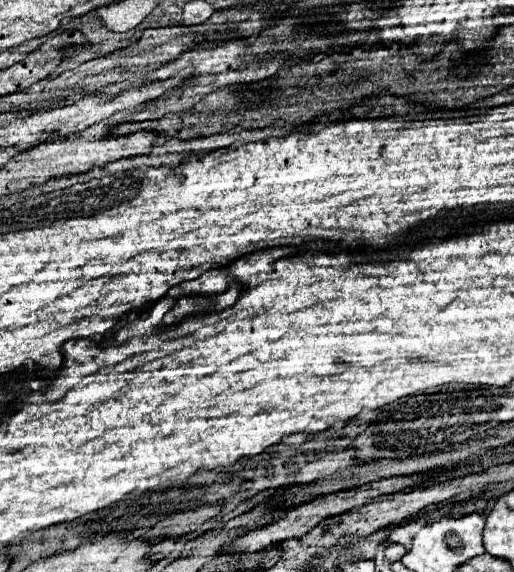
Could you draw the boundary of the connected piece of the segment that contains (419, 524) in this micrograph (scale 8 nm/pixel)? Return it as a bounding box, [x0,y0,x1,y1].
[387,509,435,552]

